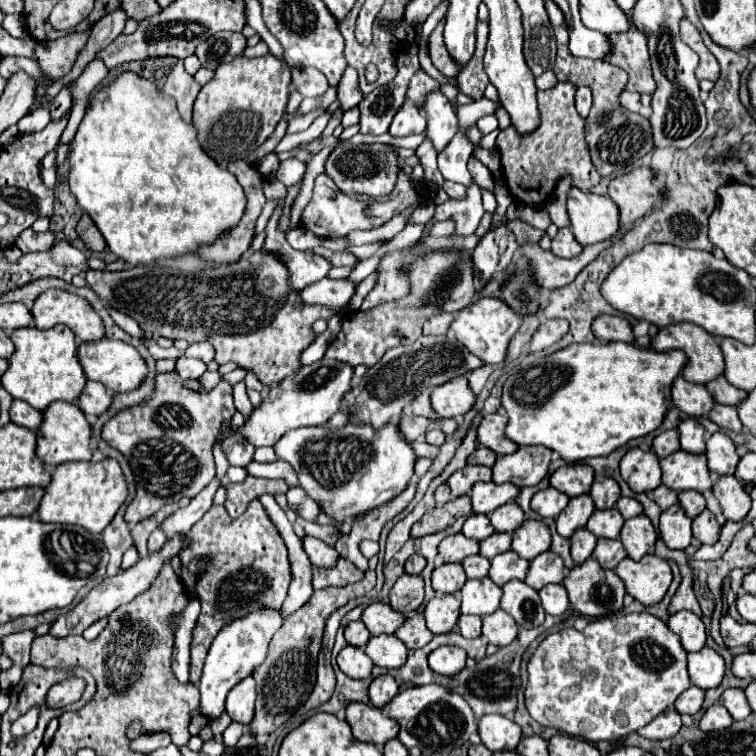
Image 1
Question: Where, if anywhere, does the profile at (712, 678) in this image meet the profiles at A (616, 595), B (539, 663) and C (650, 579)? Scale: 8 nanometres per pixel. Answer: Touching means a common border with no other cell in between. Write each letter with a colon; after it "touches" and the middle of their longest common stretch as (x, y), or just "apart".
A: apart
B: touches (687, 669)
C: apart

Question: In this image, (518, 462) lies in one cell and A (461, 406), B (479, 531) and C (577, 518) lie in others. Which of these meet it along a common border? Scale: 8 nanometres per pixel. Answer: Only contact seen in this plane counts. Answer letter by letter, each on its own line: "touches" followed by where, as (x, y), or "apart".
A: apart
B: apart
C: apart

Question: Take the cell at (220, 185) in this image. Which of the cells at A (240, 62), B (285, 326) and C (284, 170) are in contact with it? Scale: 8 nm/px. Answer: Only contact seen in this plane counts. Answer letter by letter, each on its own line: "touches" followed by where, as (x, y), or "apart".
A: touches (204, 150)
B: touches (145, 264)
C: apart

